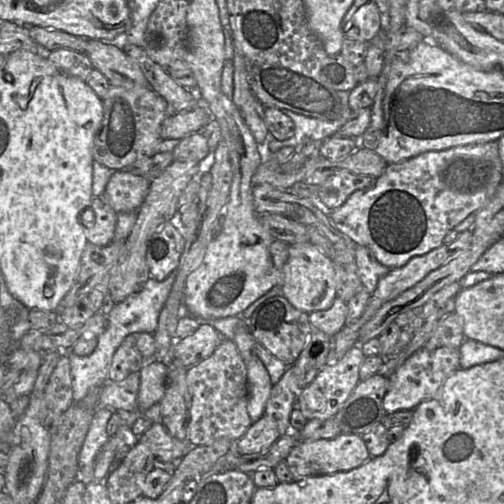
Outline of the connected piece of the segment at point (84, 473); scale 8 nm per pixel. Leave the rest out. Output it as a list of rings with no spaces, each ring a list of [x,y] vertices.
[[[107,407],[98,408],[93,416],[88,433],[79,454],[78,480],[88,485],[94,480],[94,464],[100,450],[109,440],[107,424],[114,410]]]

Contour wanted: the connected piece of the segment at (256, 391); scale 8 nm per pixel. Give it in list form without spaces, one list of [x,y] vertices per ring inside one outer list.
[[[258,356],[246,363],[248,383],[248,414],[252,422],[259,420],[265,413],[266,403],[273,384],[270,375]]]

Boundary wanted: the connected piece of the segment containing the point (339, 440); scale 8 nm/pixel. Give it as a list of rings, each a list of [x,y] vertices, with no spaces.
[[[338,434],[331,439],[299,441],[285,459],[294,481],[310,476],[320,476],[345,472],[360,467],[370,459],[370,455],[361,436],[356,434]]]

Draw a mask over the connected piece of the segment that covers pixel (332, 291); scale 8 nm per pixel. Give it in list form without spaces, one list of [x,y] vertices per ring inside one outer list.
[[[311,242],[291,244],[281,288],[282,296],[300,311],[311,313],[329,309],[337,297],[332,260]]]

